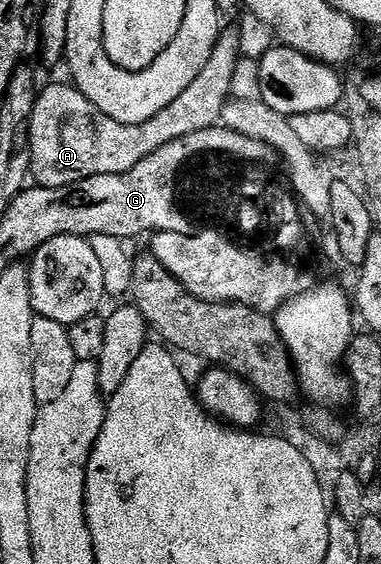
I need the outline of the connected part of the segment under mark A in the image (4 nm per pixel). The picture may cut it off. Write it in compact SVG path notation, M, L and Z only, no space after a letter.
M221 33L206 68L202 68L194 84L190 84L190 88L186 88L186 92L182 92L182 96L178 96L174 104L162 108L158 116L150 116L150 120L146 120L141 126L118 124L118 120L110 120L110 116L94 108L94 104L90 104L90 100L86 100L86 96L82 96L82 92L76 89L75 85L63 86L60 82L54 83L53 86L45 85L38 96L38 104L34 104L34 112L30 116L31 181L37 186L62 188L78 180L86 180L90 176L130 172L130 168L142 164L142 160L146 160L148 154L158 152L158 148L174 140L182 140L182 136L190 136L190 132L202 132L217 125L224 111L224 105L232 98L232 81L241 57L239 33Z

